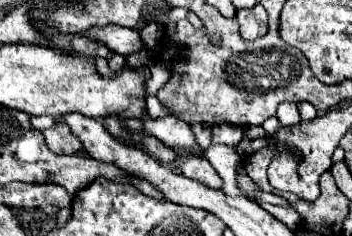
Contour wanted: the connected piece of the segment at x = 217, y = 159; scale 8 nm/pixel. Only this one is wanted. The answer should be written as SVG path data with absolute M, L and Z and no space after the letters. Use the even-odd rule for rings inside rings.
M216 144L216 146L210 146L206 150L206 156L210 156L210 164L216 166L216 172L224 172L224 186L222 186L222 190L228 196L244 196L244 198L250 198L248 194L244 194L238 188L236 164L240 162L240 156L236 154L236 150L232 150L228 146L222 146L222 144Z

